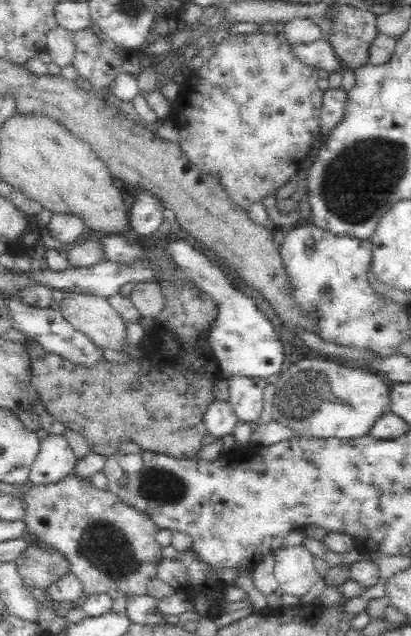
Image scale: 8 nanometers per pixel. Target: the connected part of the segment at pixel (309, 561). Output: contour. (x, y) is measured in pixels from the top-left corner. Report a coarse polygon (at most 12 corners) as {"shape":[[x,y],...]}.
{"shape":[[304,545],[274,553],[281,594],[302,598],[320,578]]}

